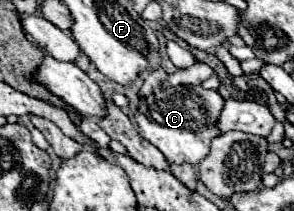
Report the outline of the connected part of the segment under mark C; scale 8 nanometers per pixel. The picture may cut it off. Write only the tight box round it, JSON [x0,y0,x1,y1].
[133,85,223,165]

